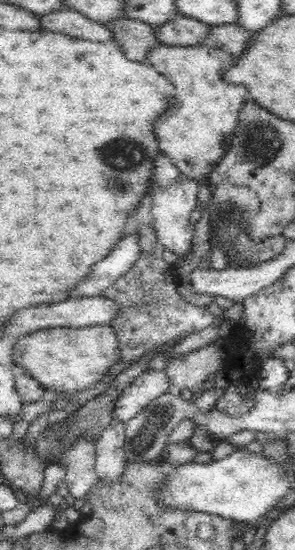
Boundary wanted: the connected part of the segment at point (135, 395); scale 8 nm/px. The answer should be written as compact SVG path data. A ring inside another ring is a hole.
M166 370L142 373L114 402L113 419L125 424L142 412L148 403L166 393L169 386Z

